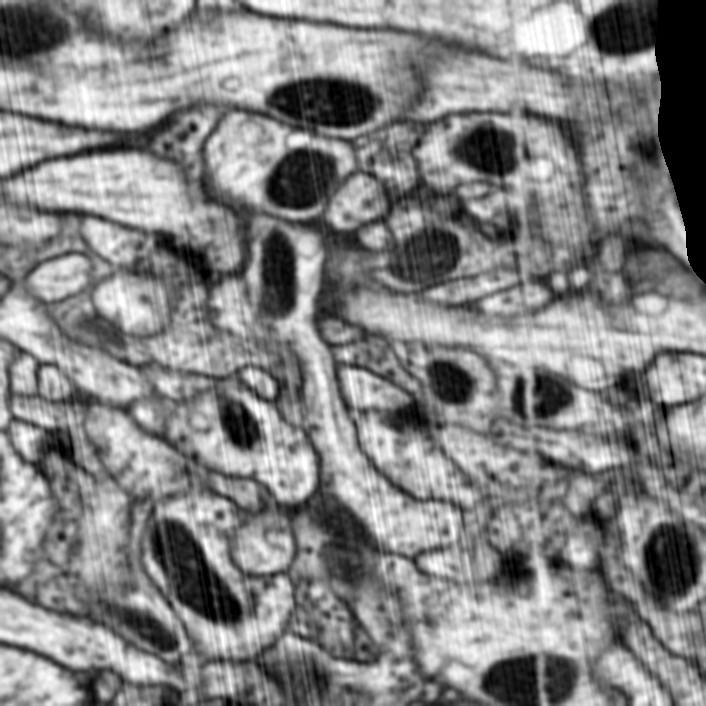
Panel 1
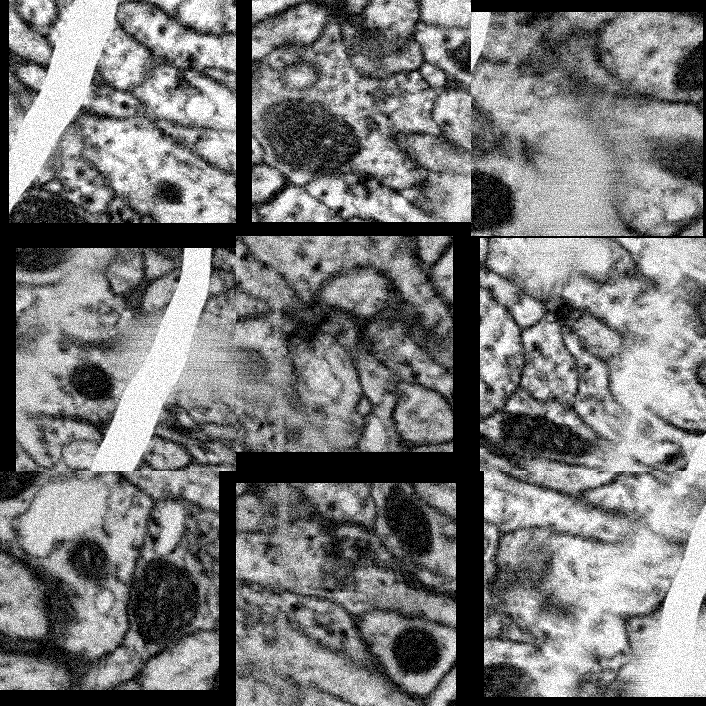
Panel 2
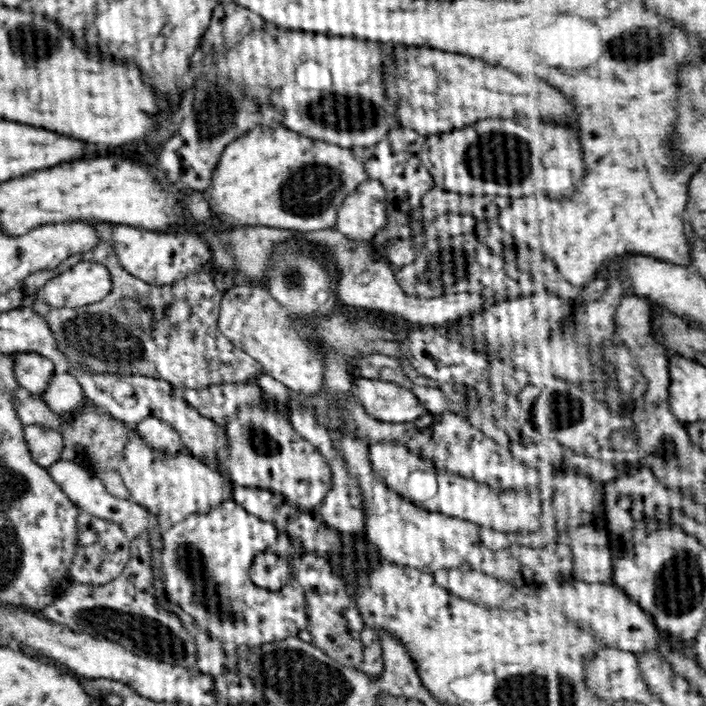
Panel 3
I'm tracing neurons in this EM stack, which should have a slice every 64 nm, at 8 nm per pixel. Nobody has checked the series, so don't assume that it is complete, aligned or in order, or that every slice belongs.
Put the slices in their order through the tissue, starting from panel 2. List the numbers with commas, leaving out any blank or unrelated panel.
2, 3, 1

